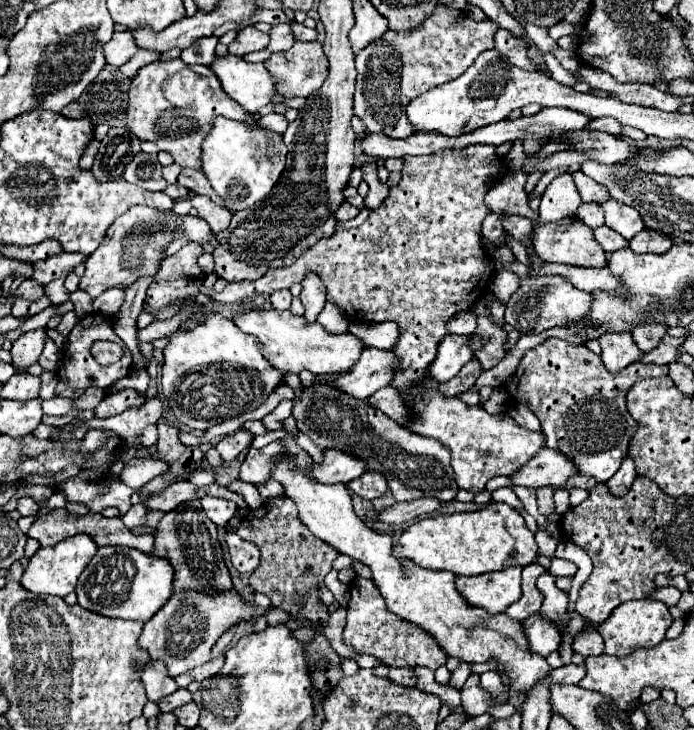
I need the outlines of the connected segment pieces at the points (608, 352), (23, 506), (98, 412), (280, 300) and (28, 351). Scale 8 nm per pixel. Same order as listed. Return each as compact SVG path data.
M630 332L622 334L606 334L600 338L602 346L602 362L610 372L620 372L632 362L640 360L642 350L632 340Z
M22 496L22 498L18 498L16 510L20 512L20 516L32 516L32 514L38 514L40 508L38 508L38 504L30 496Z
M122 390L122 392L114 392L108 394L96 408L94 408L94 416L96 418L110 418L116 416L128 408L138 408L144 404L144 396L136 390Z
M278 290L270 296L270 302L272 302L272 308L274 308L274 310L288 310L292 298L293 296L288 290Z
M44 328L22 334L12 344L12 350L10 350L12 352L12 358L14 358L12 364L16 368L28 368L28 366L36 364L38 358L40 358L40 354L42 354L44 342L46 342L46 330Z

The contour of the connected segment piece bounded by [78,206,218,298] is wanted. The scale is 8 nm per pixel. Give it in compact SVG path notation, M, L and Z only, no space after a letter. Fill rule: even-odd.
M132 206L128 212L124 212L120 218L116 218L116 222L110 226L106 238L102 240L102 246L86 258L86 272L78 284L80 290L84 290L92 298L96 298L116 284L130 286L140 276L156 274L158 258L164 254L166 246L178 238L186 238L186 240L192 240L198 244L212 240L212 244L218 246L214 232L202 218L182 216L178 220L170 220L170 222L166 222L164 218L172 218L172 212L156 214L156 210L152 210L148 206Z

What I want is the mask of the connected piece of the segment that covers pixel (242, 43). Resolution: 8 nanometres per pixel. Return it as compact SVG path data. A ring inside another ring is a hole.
M248 26L248 28L240 30L240 34L236 36L234 42L228 44L228 52L234 54L234 56L244 56L248 52L266 48L268 42L270 42L270 36L268 34L258 32L254 26Z

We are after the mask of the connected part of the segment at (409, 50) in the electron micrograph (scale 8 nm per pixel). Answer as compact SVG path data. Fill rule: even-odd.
M438 4L434 14L430 14L416 30L388 30L356 54L358 82L354 114L366 124L368 132L386 134L390 138L406 138L414 132L406 118L408 102L430 88L442 86L464 74L478 54L494 48L494 34L498 28L500 26L492 20L468 20L466 12Z

